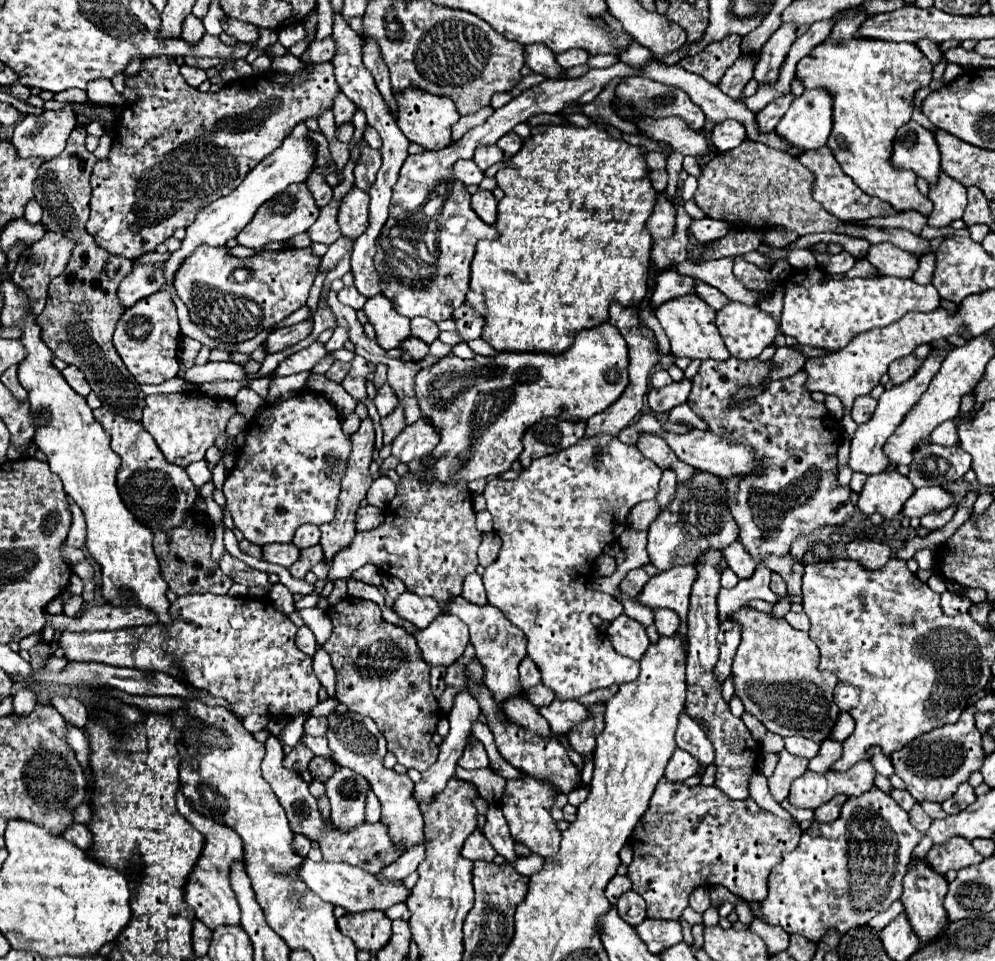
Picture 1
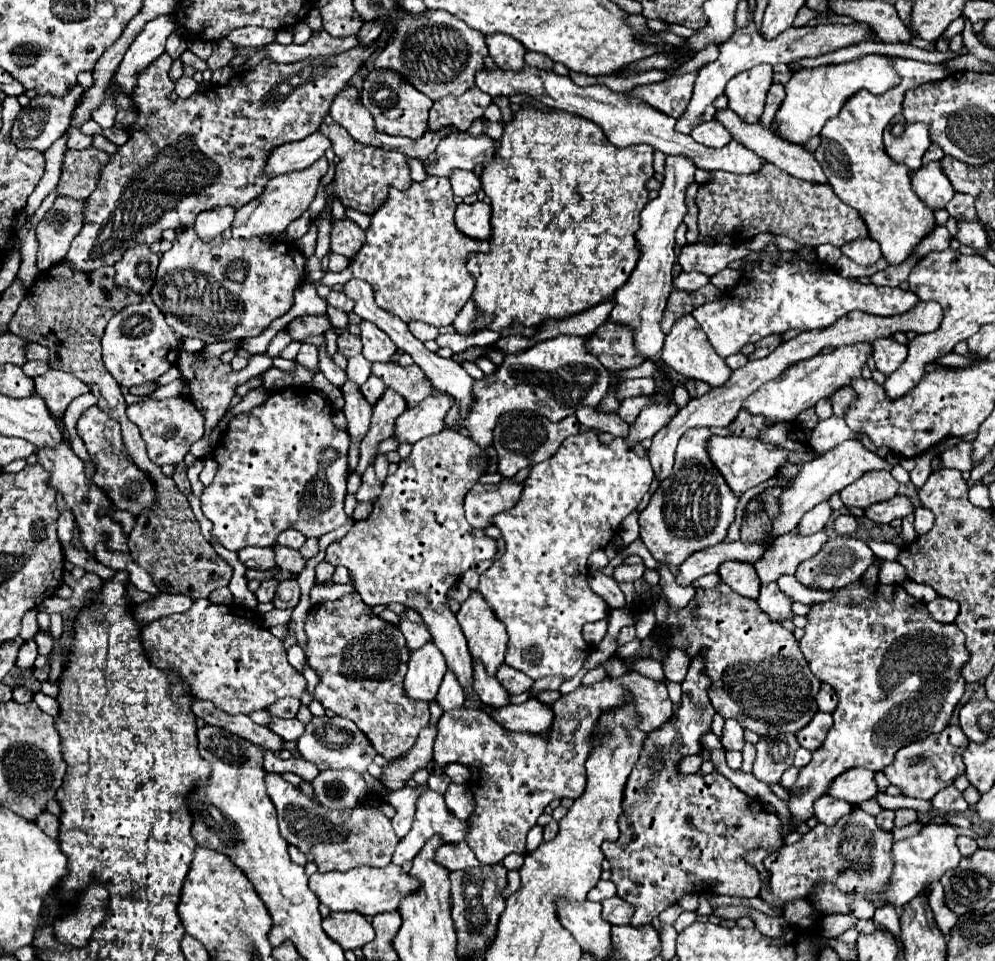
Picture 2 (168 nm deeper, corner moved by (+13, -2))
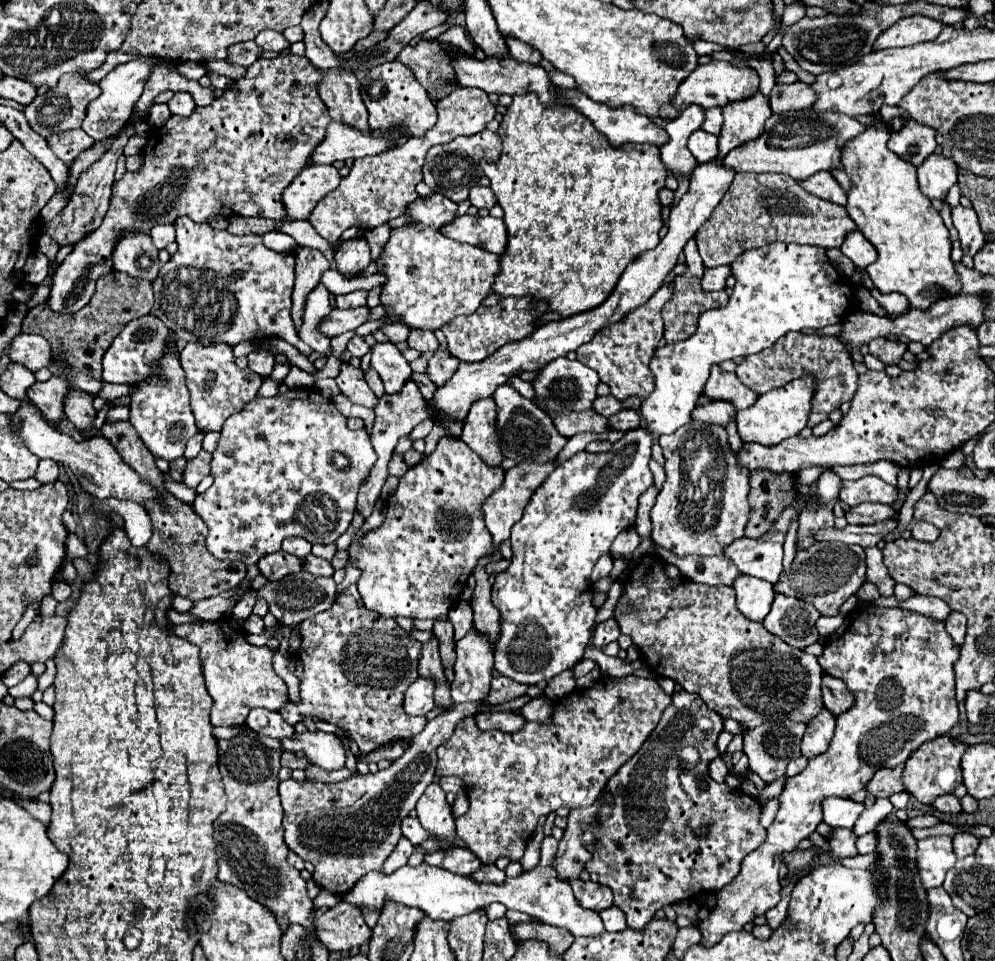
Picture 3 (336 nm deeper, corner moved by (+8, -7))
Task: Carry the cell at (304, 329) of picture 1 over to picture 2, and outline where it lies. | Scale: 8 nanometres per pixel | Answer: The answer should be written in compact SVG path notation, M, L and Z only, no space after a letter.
M327 314L321 316L299 316L289 326L287 332L293 336L293 340L305 340L309 336L321 336L333 330L331 320Z

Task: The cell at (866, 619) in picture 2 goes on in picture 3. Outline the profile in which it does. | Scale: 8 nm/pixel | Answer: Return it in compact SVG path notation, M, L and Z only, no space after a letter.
M858 605L850 615L846 615L842 627L838 627L838 629L826 639L824 651L822 651L822 655L818 657L818 661L820 661L820 665L822 665L822 669L824 669L826 675L832 675L832 677L842 679L842 681L846 683L848 691L854 695L854 705L852 705L846 713L842 713L840 717L836 717L836 733L834 733L834 737L832 737L832 741L830 741L828 751L824 751L824 753L818 755L818 757L812 757L810 763L808 763L808 767L806 767L800 775L788 777L788 779L786 779L786 787L784 787L784 791L780 793L780 811L778 811L774 823L768 827L768 839L766 839L754 853L750 853L750 855L744 859L744 867L742 867L742 871L738 873L738 877L736 877L728 887L724 887L724 891L716 893L716 895L718 895L718 903L716 903L714 909L710 911L710 917L698 925L700 931L702 931L702 943L704 943L704 945L714 945L714 943L718 943L726 933L730 933L730 931L740 931L740 929L742 929L746 923L750 923L754 917L764 915L768 909L772 909L774 905L780 903L780 899L782 899L782 897L780 897L782 885L780 885L780 877L778 877L780 861L774 861L774 859L778 859L782 853L794 851L802 839L810 837L810 833L812 833L812 831L816 829L816 825L822 821L822 819L820 819L820 817L822 817L820 801L822 801L824 797L830 797L830 795L832 795L832 797L850 797L852 793L860 791L860 789L866 785L866 781L876 773L876 769L880 769L880 767L896 767L896 765L904 763L904 761L910 757L910 753L912 753L914 749L918 749L922 743L926 743L926 741L930 741L930 739L934 739L934 737L946 735L946 733L958 723L960 711L958 711L958 701L956 701L956 691L954 691L954 671L952 671L952 667L954 667L954 663L956 663L958 657L960 657L960 645L956 645L956 643L952 641L952 637L946 633L944 623L942 623L942 621L936 621L936 619L932 619L932 617L920 615L920 613L916 613L916 611L900 609L900 607L876 607L876 605L866 605L866 607L864 607L864 605Z

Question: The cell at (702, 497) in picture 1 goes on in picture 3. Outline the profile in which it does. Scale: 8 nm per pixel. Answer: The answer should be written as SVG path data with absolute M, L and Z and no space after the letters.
M690 421L672 435L662 435L666 457L666 483L652 507L652 541L678 557L720 555L720 551L744 537L750 511L748 471L736 467L724 427Z

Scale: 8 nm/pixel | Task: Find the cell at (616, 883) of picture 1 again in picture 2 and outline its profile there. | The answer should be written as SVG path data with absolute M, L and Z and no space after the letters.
M601 880L601 882L597 882L597 886L593 886L593 888L589 890L587 900L591 900L591 902L601 902L601 900L611 898L611 896L615 896L615 884L613 884L611 880Z

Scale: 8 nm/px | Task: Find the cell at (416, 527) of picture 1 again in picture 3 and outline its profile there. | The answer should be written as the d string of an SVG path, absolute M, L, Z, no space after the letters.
M442 437L428 457L418 465L410 467L406 475L400 477L398 489L388 497L388 513L384 523L368 531L364 537L356 539L348 547L348 563L362 571L358 579L358 591L364 605L382 617L410 617L410 619L432 619L448 621L450 607L460 599L460 593L472 575L480 559L494 553L494 541L484 525L484 515L480 503L492 495L504 483L504 469L490 467L476 455L462 439Z

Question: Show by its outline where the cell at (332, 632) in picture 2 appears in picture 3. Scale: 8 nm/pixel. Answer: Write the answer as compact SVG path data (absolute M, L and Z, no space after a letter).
M350 585L328 611L302 623L302 645L296 655L304 665L304 677L300 679L302 703L286 703L280 709L288 723L296 723L296 717L300 719L302 715L318 717L346 729L360 751L374 751L380 745L392 741L410 741L426 727L426 717L412 717L404 711L404 691L418 677L416 667L420 657L420 643L414 641L394 619L386 619L364 609L356 585Z

